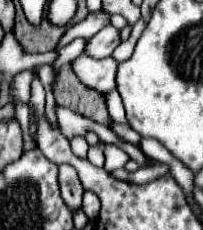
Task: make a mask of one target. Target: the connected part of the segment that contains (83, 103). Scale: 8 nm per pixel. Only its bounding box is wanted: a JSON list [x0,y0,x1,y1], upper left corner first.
[53,86,111,126]

